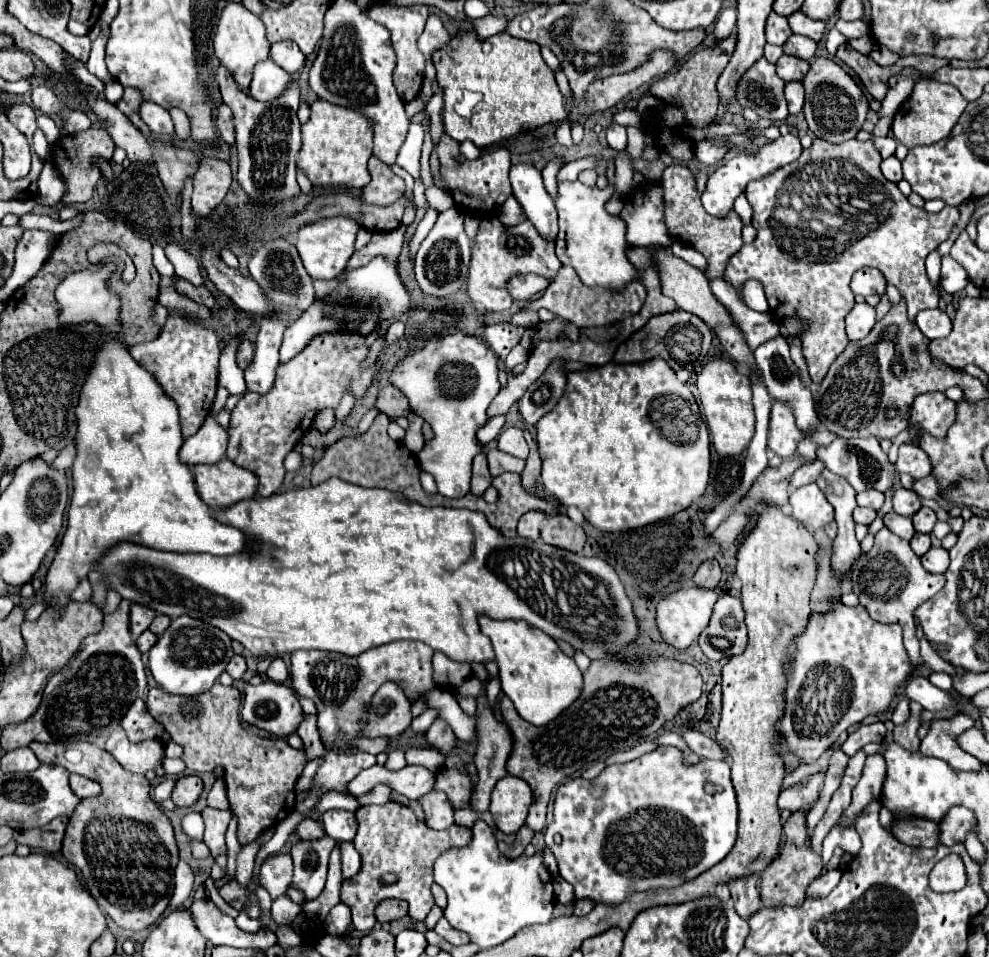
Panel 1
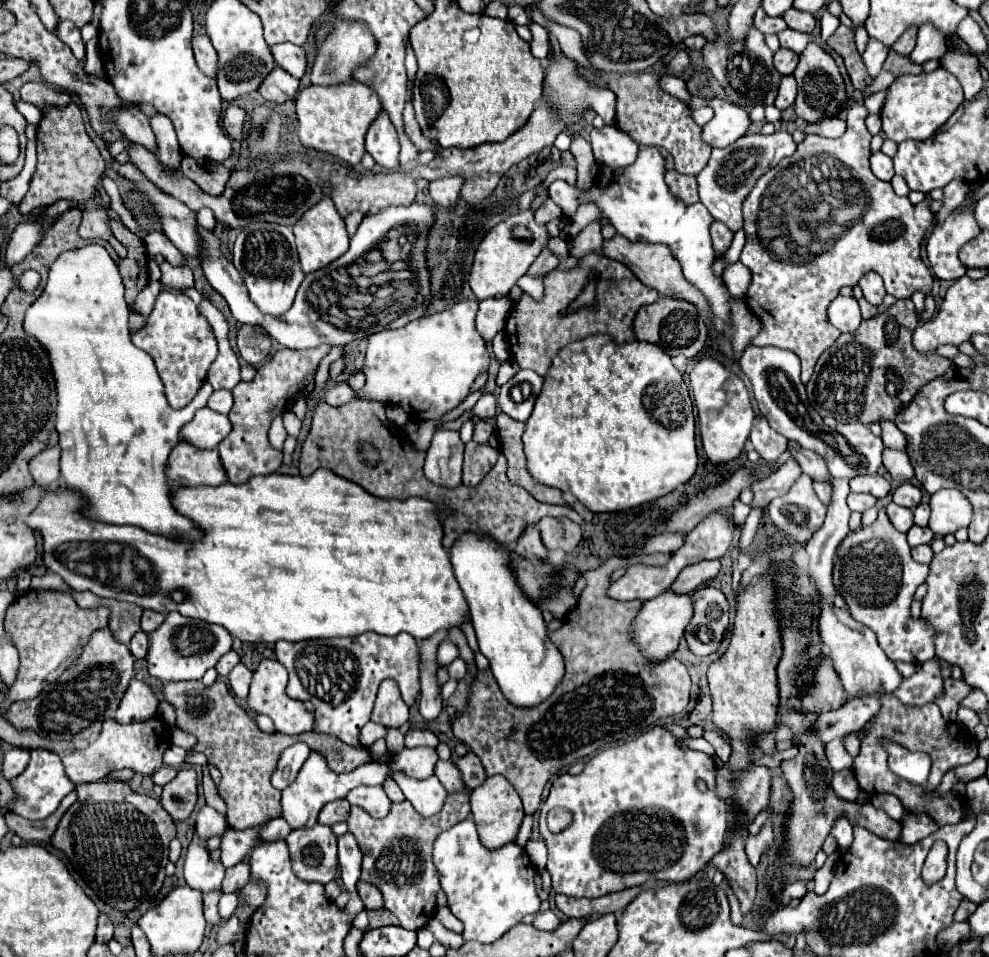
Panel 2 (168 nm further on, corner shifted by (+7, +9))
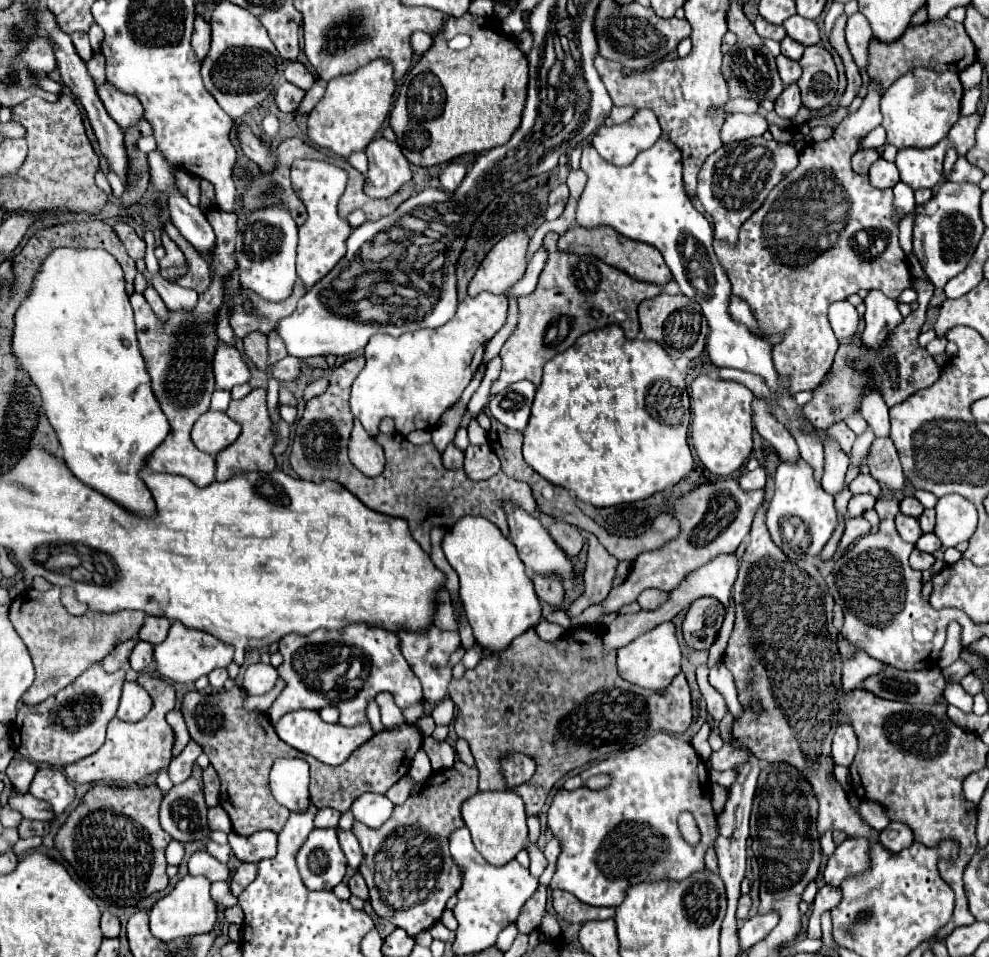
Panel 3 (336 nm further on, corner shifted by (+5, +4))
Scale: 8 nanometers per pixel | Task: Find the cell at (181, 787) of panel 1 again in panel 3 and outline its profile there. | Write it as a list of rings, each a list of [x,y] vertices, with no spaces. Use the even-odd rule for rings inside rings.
[[[195,778],[173,786],[161,802],[161,828],[179,842],[207,840],[207,804]]]

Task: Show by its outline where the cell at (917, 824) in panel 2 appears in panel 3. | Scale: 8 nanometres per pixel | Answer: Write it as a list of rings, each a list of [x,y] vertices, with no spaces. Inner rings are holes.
[[[891,822],[885,830],[881,830],[877,840],[891,852],[901,852],[913,844],[911,830],[907,826],[903,826],[901,822]]]

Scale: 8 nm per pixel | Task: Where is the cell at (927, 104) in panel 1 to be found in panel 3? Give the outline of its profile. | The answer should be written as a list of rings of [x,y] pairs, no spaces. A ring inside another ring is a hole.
[[[915,68],[893,82],[881,98],[883,128],[887,130],[887,144],[895,148],[931,148],[943,140],[949,128],[959,118],[963,96],[963,84],[957,72],[935,72],[925,68]]]

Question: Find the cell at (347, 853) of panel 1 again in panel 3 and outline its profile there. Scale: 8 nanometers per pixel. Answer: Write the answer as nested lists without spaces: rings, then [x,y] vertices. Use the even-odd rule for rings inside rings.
[[[339,832],[339,844],[341,844],[341,850],[343,850],[349,866],[353,870],[359,870],[361,860],[363,860],[363,852],[361,852],[361,846],[359,846],[357,838],[353,836],[353,832]]]

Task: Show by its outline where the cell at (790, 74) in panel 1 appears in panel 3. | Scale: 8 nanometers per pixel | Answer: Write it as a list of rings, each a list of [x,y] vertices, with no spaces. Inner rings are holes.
[[[783,54],[777,56],[777,68],[779,68],[781,80],[783,80],[785,86],[797,82],[799,76],[801,76],[801,66],[799,66],[799,62],[795,62],[795,60],[791,60],[791,58],[783,56]]]

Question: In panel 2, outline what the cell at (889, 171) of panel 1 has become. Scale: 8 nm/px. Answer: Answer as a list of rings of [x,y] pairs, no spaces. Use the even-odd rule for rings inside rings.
[[[881,151],[873,153],[873,155],[871,155],[871,171],[873,171],[873,175],[875,175],[877,179],[881,179],[881,181],[891,181],[893,175],[895,175],[891,157],[883,155]]]

